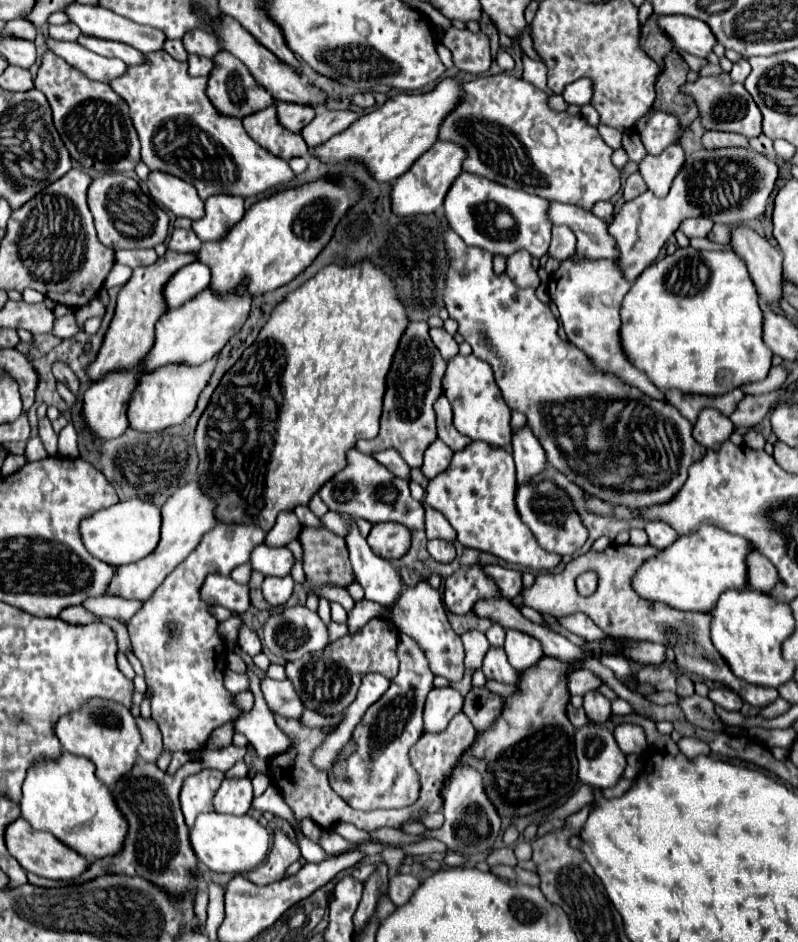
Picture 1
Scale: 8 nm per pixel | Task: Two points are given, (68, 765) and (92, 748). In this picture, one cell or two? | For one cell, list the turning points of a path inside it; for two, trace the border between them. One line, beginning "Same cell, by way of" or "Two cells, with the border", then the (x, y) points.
Two cells, with the border (63, 751), (71, 752), (73, 755), (85, 756), (88, 760), (91, 760), (95, 766), (95, 775), (111, 789)

